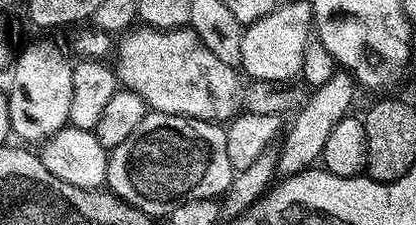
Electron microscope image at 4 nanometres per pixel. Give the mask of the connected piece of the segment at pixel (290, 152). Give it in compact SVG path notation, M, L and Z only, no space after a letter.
M339 69L325 85L314 88L308 94L307 101L300 111L294 112L289 126L282 132L281 142L277 150L277 172L280 176L300 175L302 171L310 171L320 162L323 150L325 149L325 140L337 125L337 121L348 118L351 102L355 99L357 84L346 71Z

